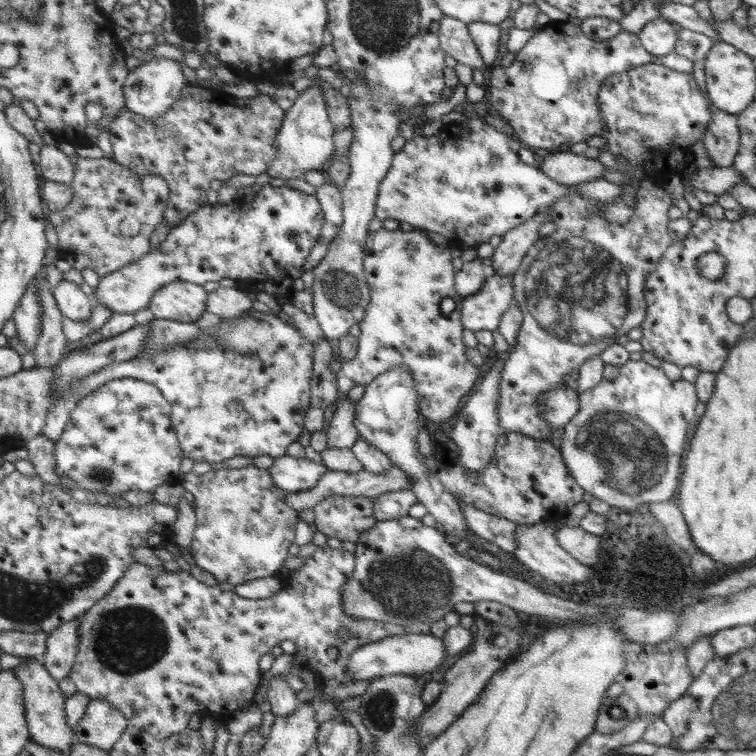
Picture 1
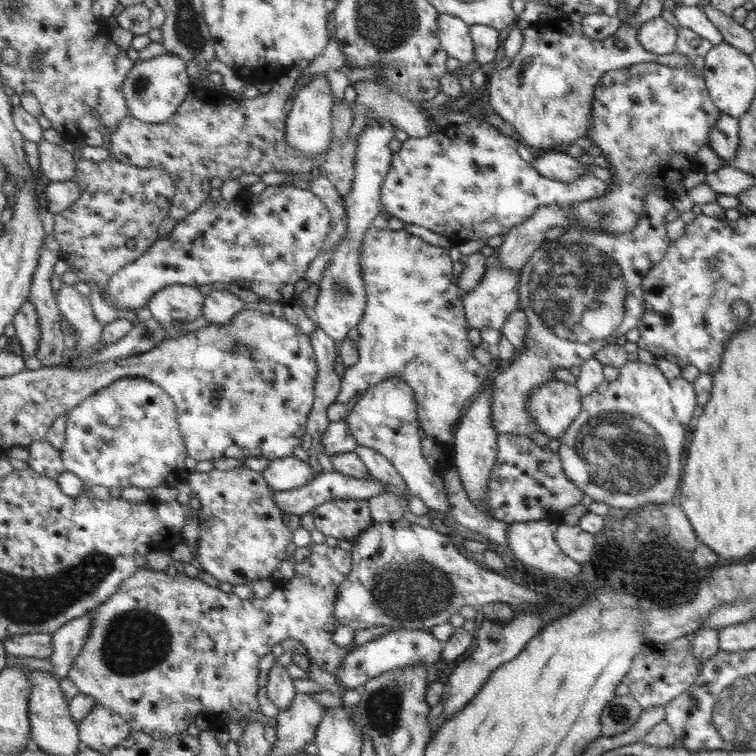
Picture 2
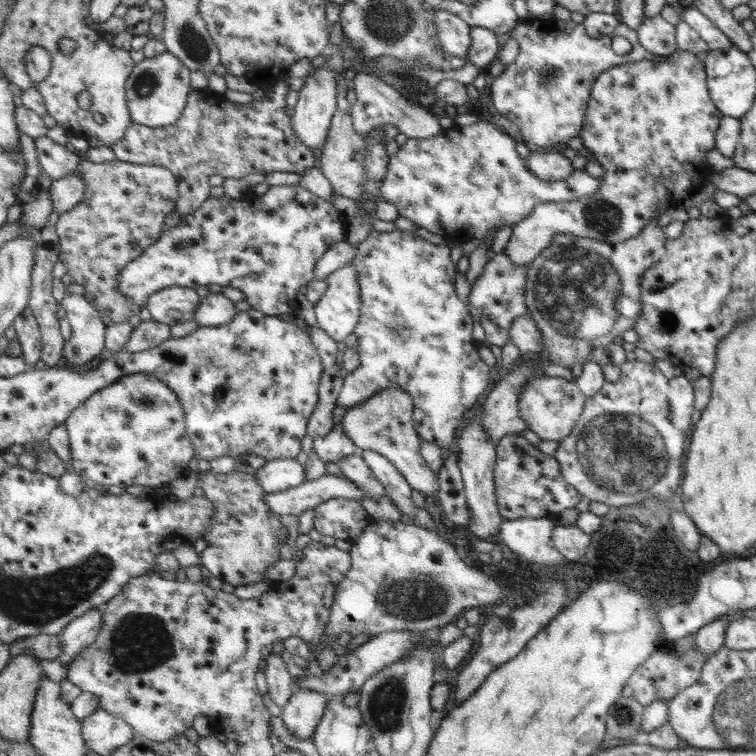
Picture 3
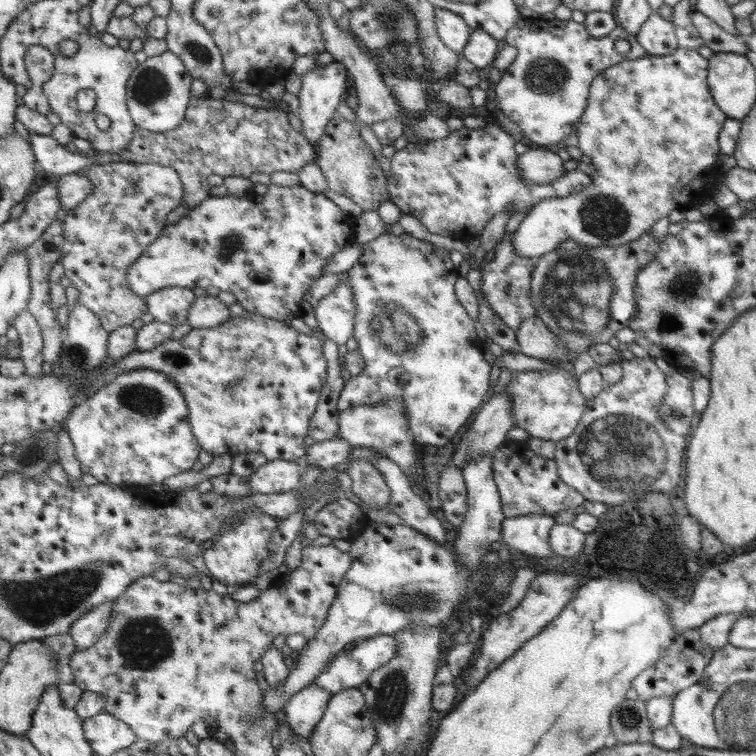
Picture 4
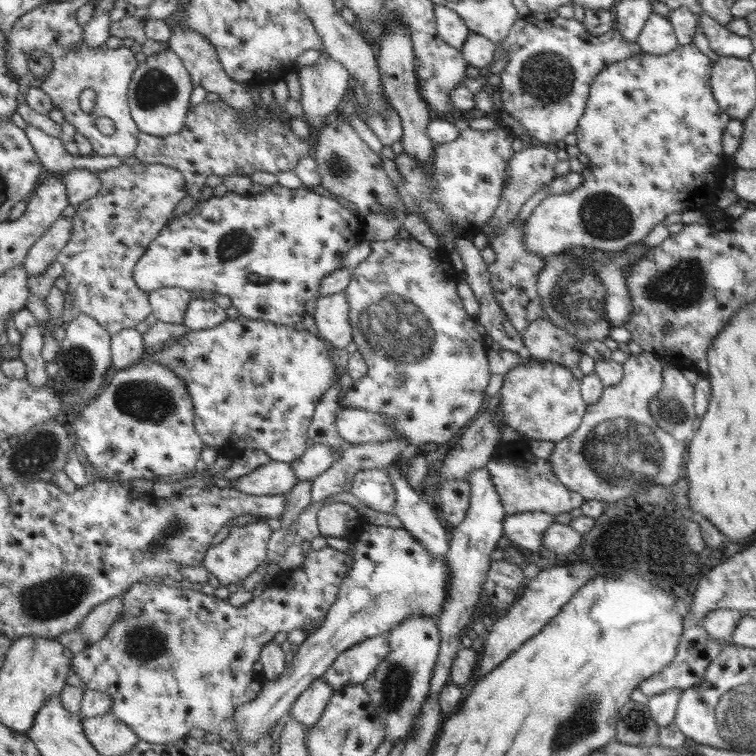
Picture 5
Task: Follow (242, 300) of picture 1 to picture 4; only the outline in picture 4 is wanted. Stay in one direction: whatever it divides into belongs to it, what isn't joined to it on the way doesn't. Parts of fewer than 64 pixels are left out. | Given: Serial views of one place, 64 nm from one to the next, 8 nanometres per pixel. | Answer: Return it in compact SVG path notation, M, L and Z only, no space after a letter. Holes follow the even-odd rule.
M203 296L197 298L193 310L189 314L191 328L215 328L231 320L229 306L217 296Z

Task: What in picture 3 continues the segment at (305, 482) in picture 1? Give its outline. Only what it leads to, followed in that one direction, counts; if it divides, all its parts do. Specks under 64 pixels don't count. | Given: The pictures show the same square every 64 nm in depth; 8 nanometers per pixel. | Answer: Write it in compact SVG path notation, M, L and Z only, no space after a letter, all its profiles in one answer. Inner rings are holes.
M273 460L259 470L259 480L269 494L299 488L307 482L305 464L299 460Z

